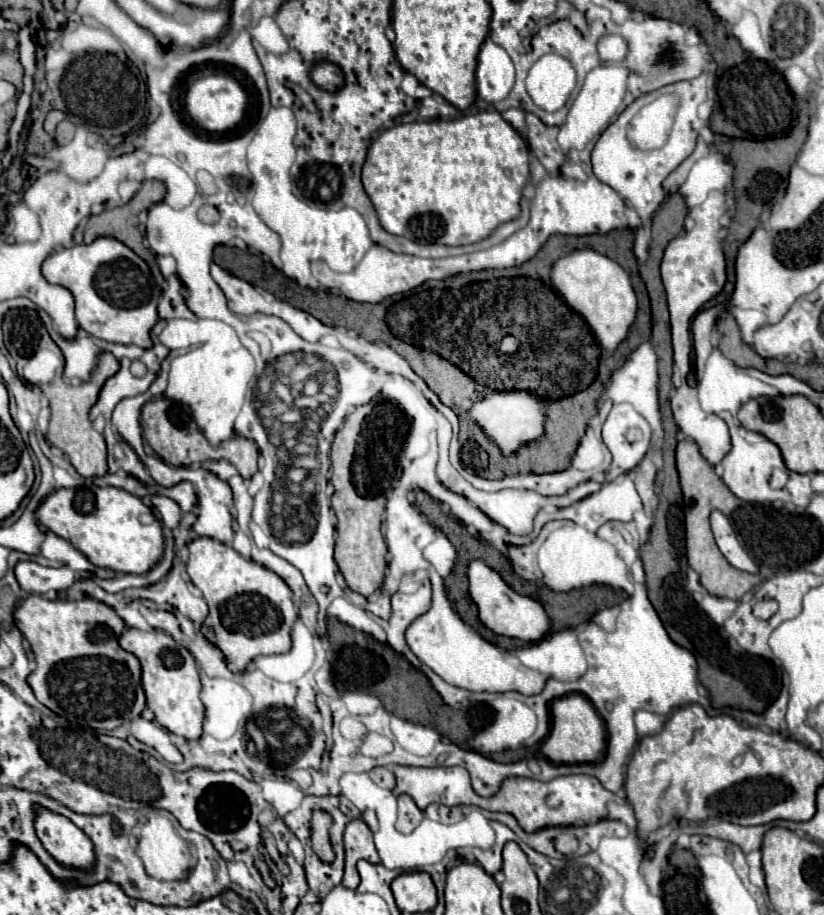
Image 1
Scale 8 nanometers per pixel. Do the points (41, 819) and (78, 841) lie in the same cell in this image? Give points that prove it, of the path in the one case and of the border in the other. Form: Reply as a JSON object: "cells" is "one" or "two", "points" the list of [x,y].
{"cells":"one","points":[[56,823]]}

